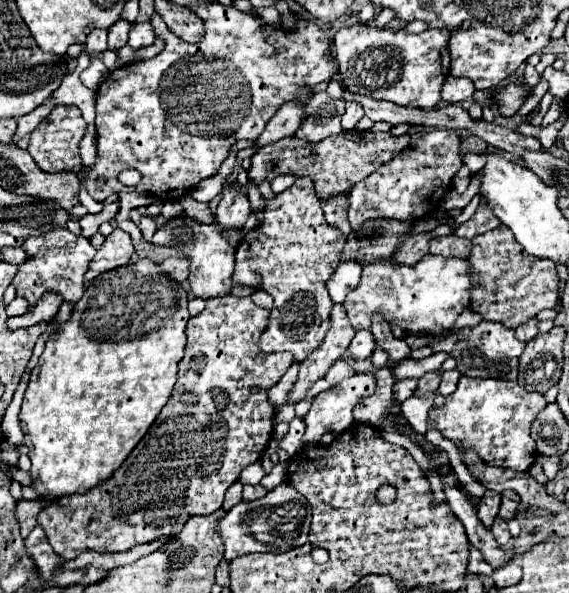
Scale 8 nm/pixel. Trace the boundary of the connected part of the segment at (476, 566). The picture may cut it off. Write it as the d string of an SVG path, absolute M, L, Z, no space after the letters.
M470 549L470 565L468 565L468 571L474 573L474 575L490 575L492 573L492 567L484 561L482 553L478 549Z

